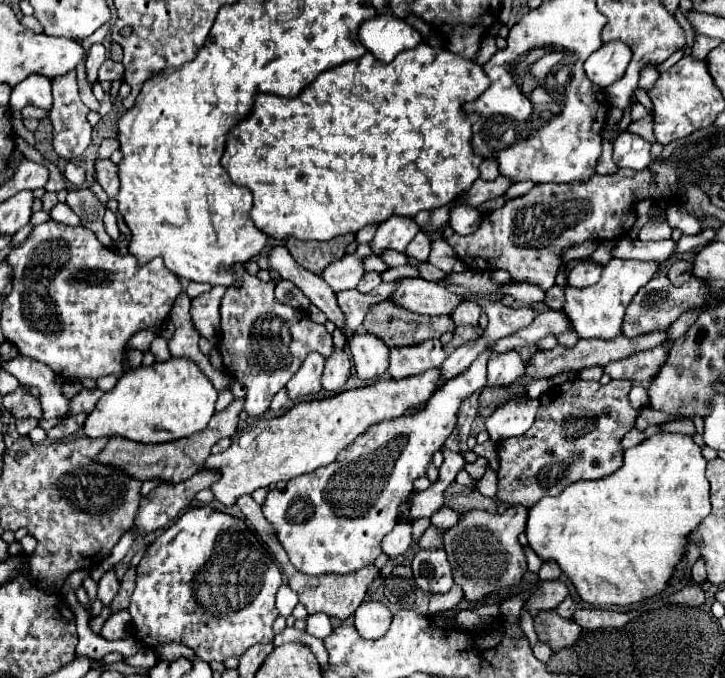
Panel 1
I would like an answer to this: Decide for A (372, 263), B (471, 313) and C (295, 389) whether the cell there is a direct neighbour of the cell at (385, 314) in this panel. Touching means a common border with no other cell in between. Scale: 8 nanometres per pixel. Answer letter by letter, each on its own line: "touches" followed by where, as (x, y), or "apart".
A: apart
B: touches (452, 320)
C: apart

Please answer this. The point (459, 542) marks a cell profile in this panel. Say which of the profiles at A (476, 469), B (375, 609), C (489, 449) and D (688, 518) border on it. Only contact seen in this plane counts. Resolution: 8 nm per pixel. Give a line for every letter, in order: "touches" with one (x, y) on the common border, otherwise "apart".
A: apart
B: apart
C: apart
D: touches (526, 519)

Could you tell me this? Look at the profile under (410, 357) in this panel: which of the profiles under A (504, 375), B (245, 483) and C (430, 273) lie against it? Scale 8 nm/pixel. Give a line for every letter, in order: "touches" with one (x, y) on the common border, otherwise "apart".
A: apart
B: touches (412, 375)
C: apart

